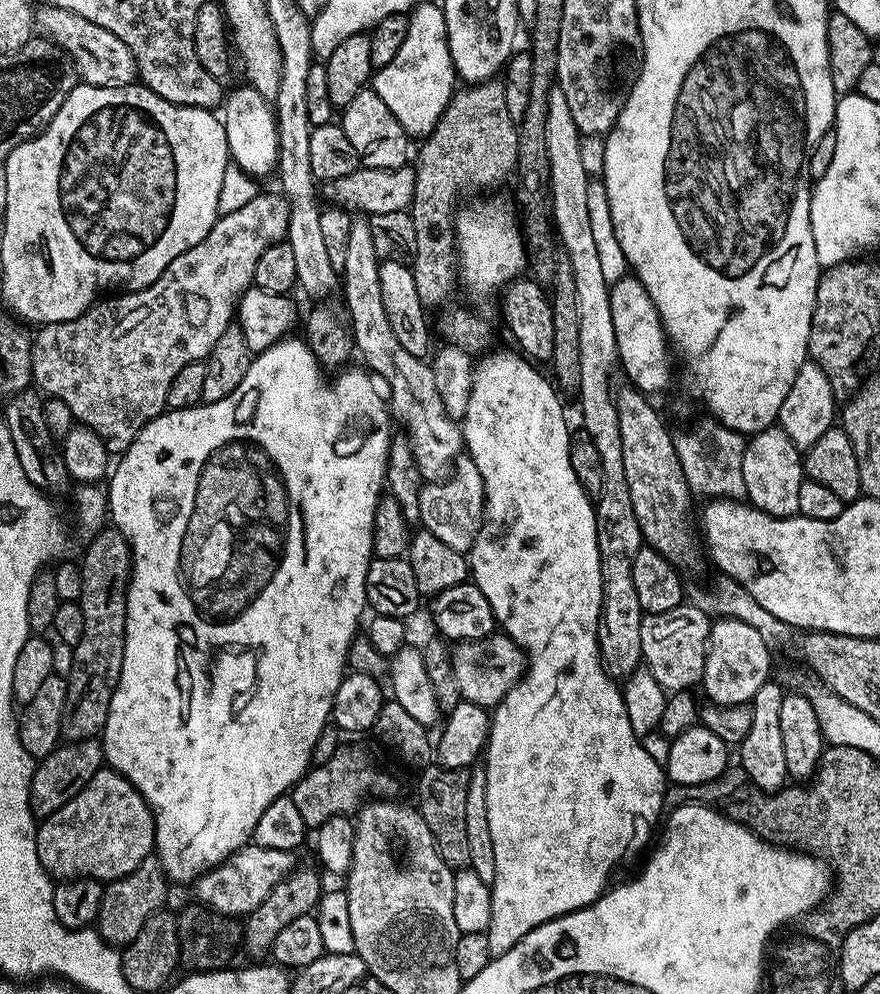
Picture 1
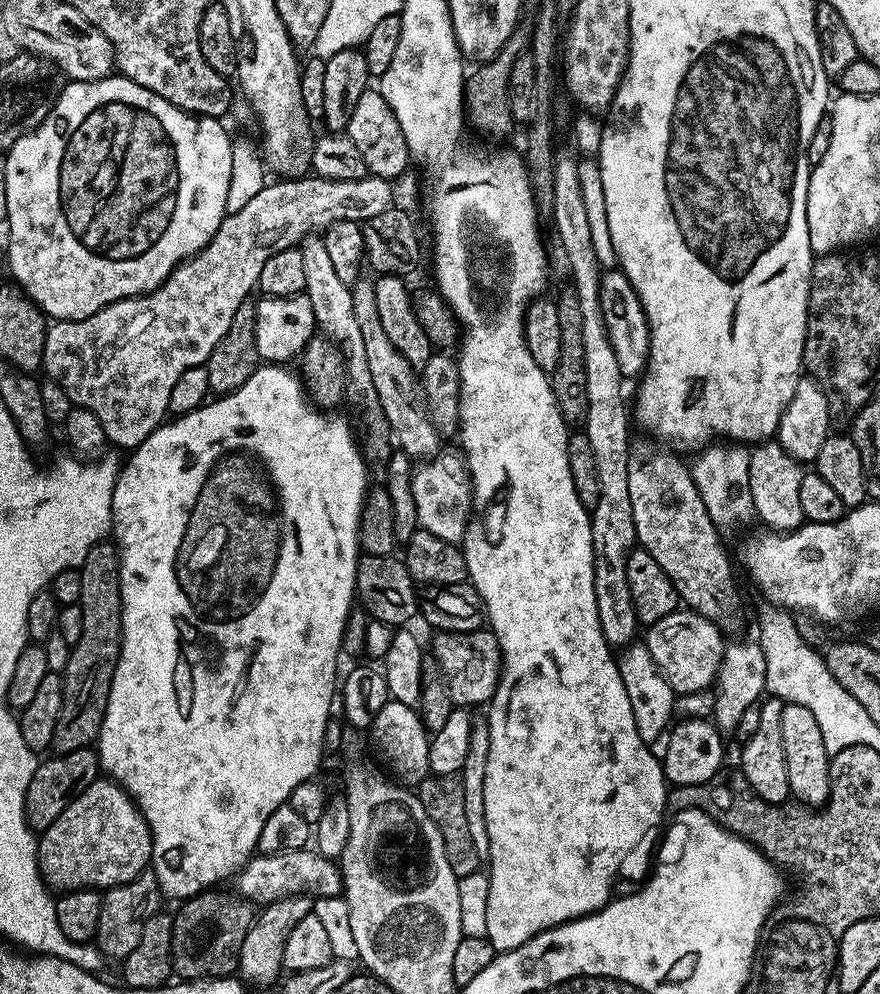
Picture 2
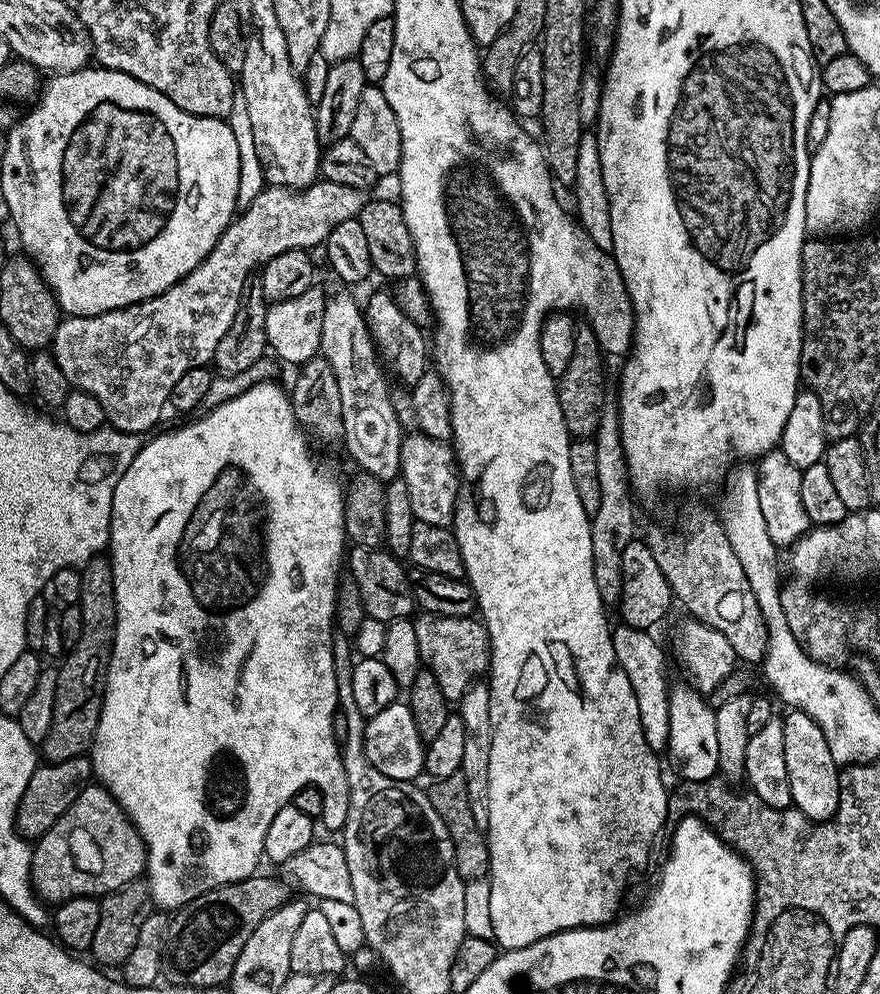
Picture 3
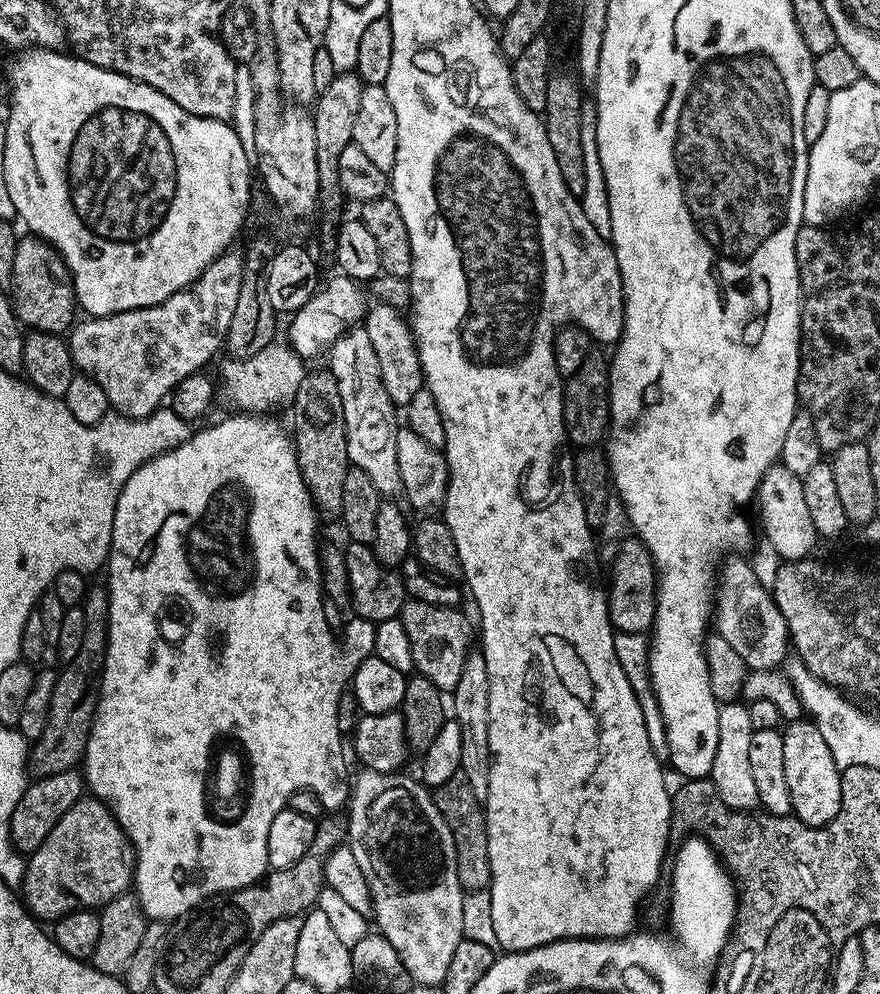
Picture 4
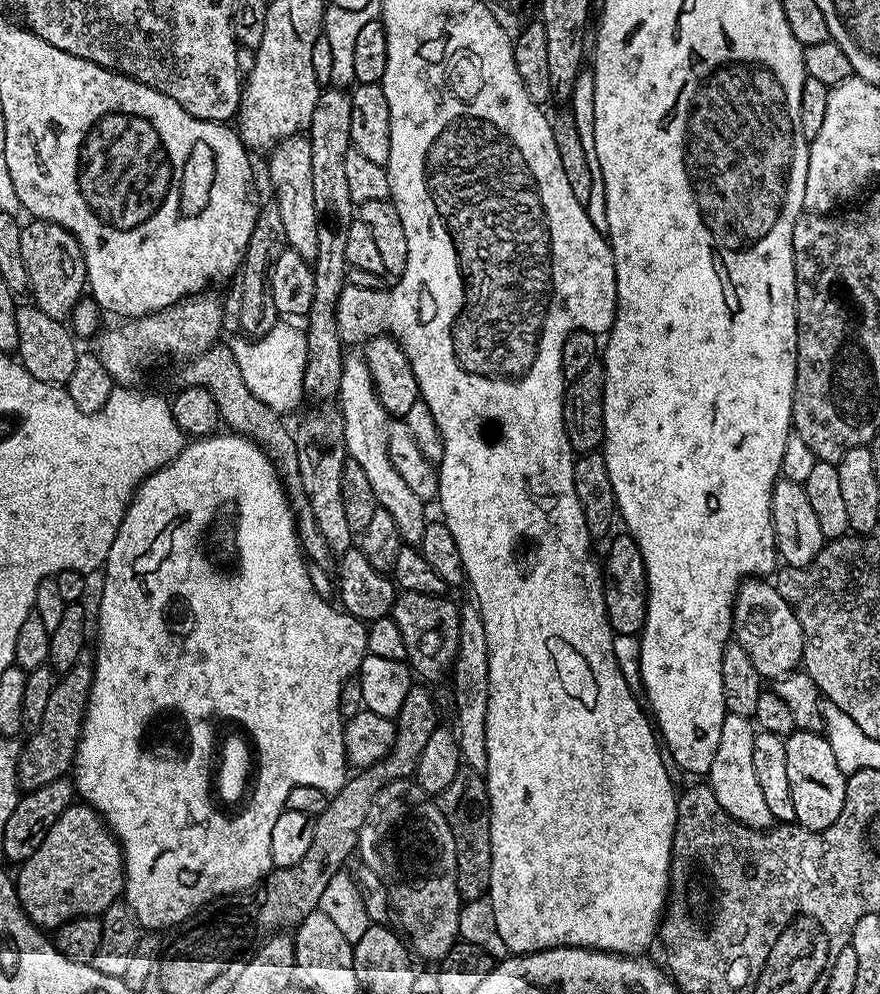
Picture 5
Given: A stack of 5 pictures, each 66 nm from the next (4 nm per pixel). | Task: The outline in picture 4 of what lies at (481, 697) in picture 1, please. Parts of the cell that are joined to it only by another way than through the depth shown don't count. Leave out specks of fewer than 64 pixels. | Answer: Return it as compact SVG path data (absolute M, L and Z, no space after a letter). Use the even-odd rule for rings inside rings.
M408 598L405 599L404 605L402 606L402 610L399 614L399 619L402 622L402 626L406 626L406 634L410 637L410 652L412 654L412 667L415 669L417 673L421 676L425 676L438 688L440 692L443 694L450 694L454 691L456 685L458 684L459 674L462 672L462 666L465 665L467 656L470 652L473 651L474 645L472 645L472 628L474 632L474 624L468 621L468 616L464 612L460 612L461 609L459 607L455 608L447 608L446 606L430 606L430 602L418 602L417 600Z

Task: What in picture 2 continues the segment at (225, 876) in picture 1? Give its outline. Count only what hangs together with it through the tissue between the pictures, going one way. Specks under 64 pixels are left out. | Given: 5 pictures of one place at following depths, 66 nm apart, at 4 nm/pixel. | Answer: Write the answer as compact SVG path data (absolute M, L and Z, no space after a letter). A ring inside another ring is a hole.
M311 847L285 852L270 852L253 855L252 859L234 877L235 895L257 905L271 904L283 896L311 894L318 896L339 896L342 892L340 870L335 859L327 860Z

